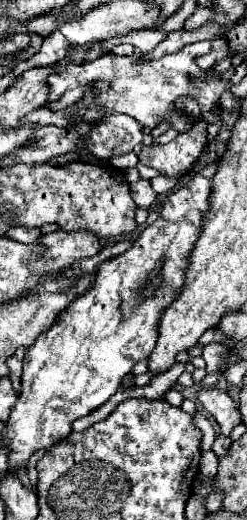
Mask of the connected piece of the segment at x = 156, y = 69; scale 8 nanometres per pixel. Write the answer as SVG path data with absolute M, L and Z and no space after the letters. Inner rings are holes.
M186 49L172 53L172 55L162 55L160 59L148 59L144 61L138 55L102 55L92 63L82 63L82 65L66 65L60 67L58 71L54 71L50 77L46 77L46 85L48 85L48 105L56 103L66 91L76 89L78 85L92 85L92 103L90 107L82 109L74 105L68 105L64 109L52 109L48 105L38 107L34 111L30 111L18 125L56 125L56 127L70 127L72 123L82 123L82 121L102 121L104 117L110 117L114 113L126 113L130 117L134 117L142 127L154 129L160 121L170 121L172 129L180 129L186 131L190 129L190 119L180 115L180 113L168 113L168 107L182 95L190 95L198 101L202 115L206 121L216 121L216 117L210 113L210 109L220 101L222 91L230 89L230 83L224 83L222 77L212 77L212 69L210 71L200 71L198 65L194 63L196 55L188 53ZM190 75L194 75L196 79L190 83Z

